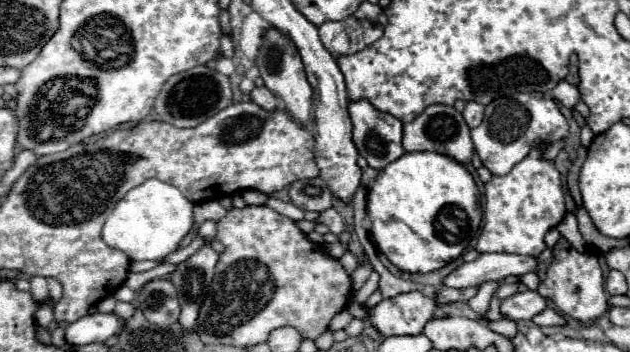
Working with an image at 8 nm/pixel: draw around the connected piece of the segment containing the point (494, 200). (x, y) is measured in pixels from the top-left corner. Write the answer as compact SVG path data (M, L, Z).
M536 142L530 150L530 154L518 162L506 176L492 176L490 182L486 182L486 208L484 208L484 228L482 228L482 234L478 238L478 244L476 244L476 252L508 252L508 254L526 254L526 256L538 256L542 250L546 250L546 242L544 242L544 236L550 228L554 228L564 216L566 216L566 204L564 204L564 192L562 192L562 182L560 182L560 172L556 170L554 162L544 158L542 152L544 152L546 144L544 142Z

